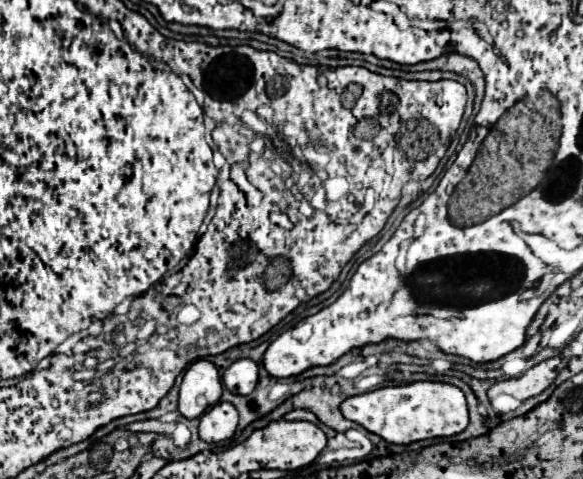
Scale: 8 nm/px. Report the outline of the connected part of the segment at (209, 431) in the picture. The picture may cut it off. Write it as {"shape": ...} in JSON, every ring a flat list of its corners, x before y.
{"shape":[[217,403,201,415,199,437,207,443,217,443,231,439,237,427,239,415,231,403]]}

